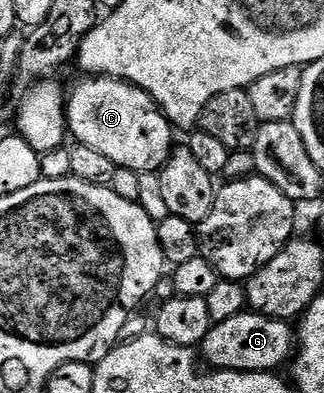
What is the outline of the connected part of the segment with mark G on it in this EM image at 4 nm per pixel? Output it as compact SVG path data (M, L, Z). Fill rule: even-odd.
M246 311L235 315L235 319L214 325L207 339L201 341L199 353L209 360L208 368L213 371L230 369L240 373L272 373L294 356L295 329L290 322Z

